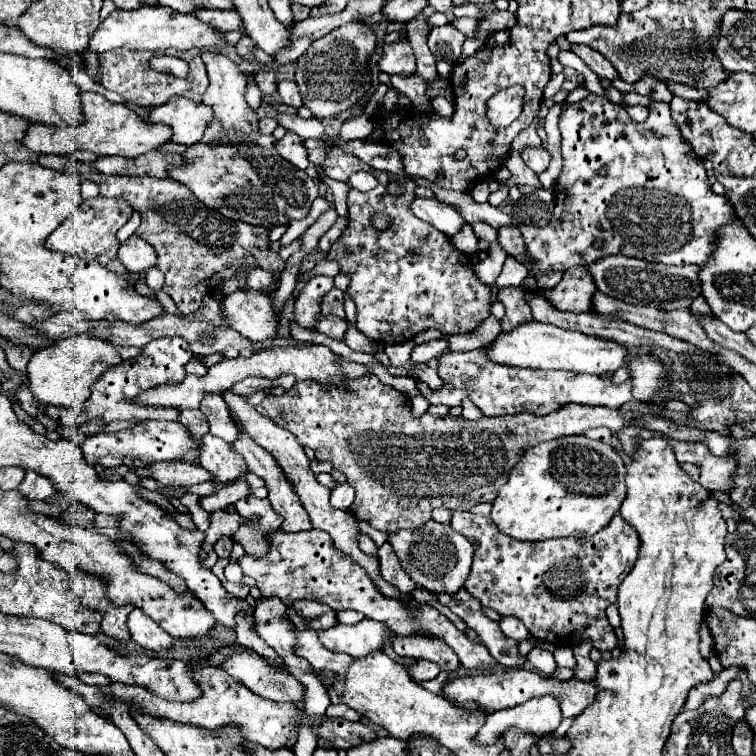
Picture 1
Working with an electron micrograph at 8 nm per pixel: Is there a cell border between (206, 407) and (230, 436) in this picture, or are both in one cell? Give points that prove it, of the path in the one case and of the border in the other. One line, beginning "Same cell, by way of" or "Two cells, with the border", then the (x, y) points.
Same cell, by way of (215, 420)

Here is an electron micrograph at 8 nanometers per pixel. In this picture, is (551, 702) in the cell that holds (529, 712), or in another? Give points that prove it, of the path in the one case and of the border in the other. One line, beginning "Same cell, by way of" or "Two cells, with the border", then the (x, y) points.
Same cell, by way of (542, 716)

